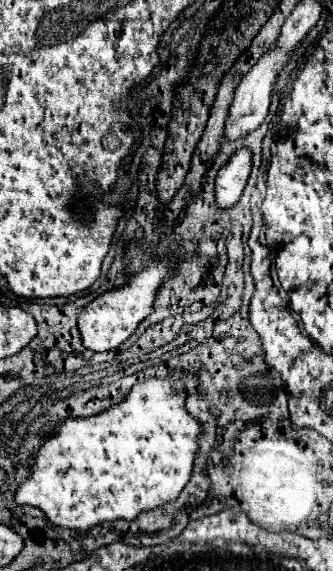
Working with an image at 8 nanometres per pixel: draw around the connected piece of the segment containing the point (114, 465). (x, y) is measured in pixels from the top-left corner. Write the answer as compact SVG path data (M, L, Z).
M150 378L136 384L124 402L98 416L82 418L90 416L90 412L96 414L100 396L108 394L110 400L114 390L116 384L110 384L110 388L78 390L64 400L58 400L58 394L50 394L50 406L46 408L48 426L56 428L56 432L48 438L42 426L30 428L24 454L28 458L36 456L30 478L16 492L18 504L38 506L56 526L88 530L118 518L134 520L142 510L176 500L190 480L200 434L200 422L184 410L184 384L180 380Z

